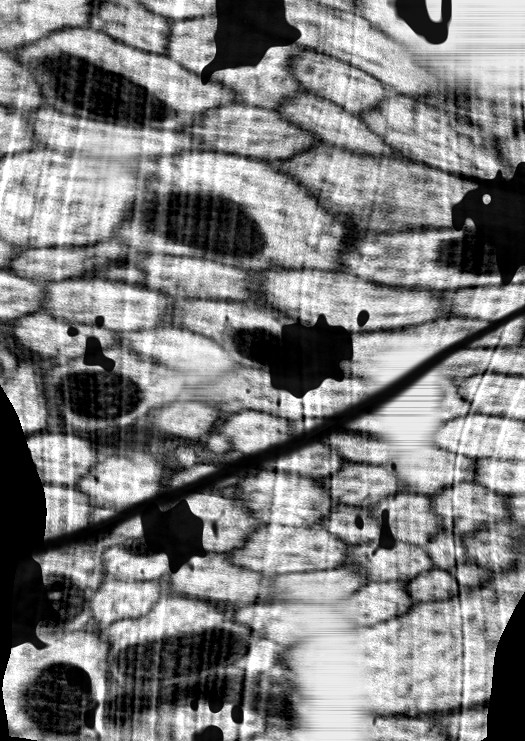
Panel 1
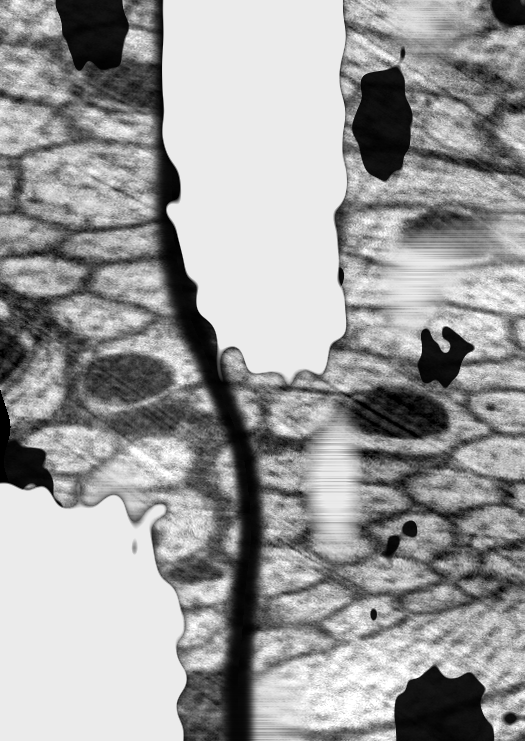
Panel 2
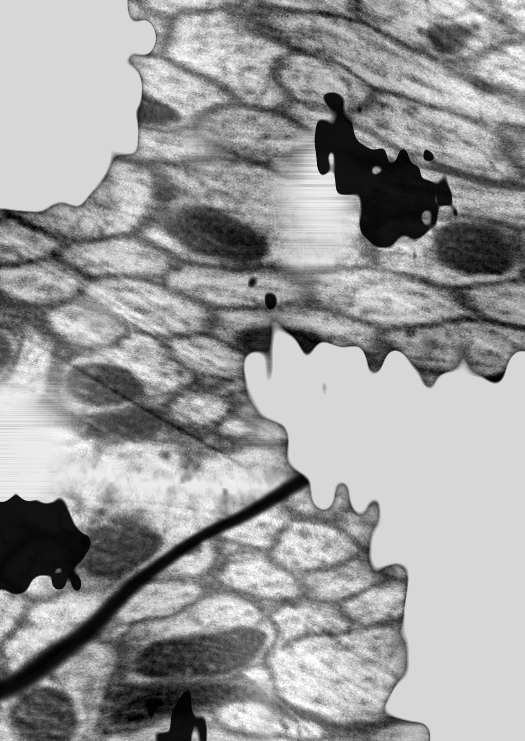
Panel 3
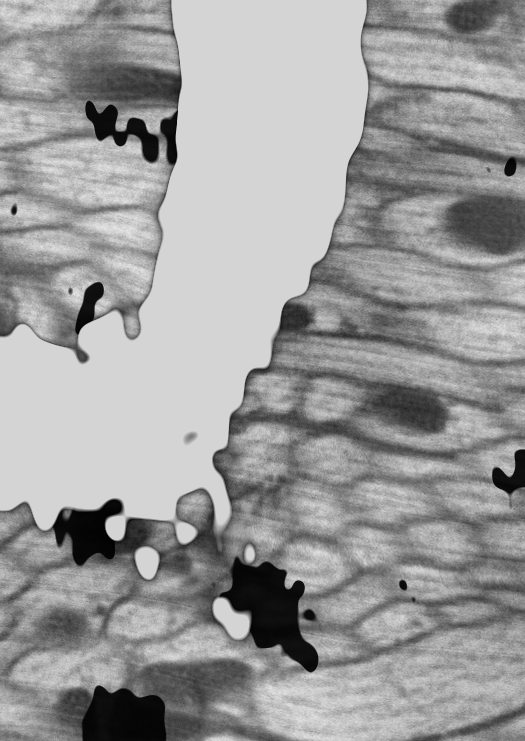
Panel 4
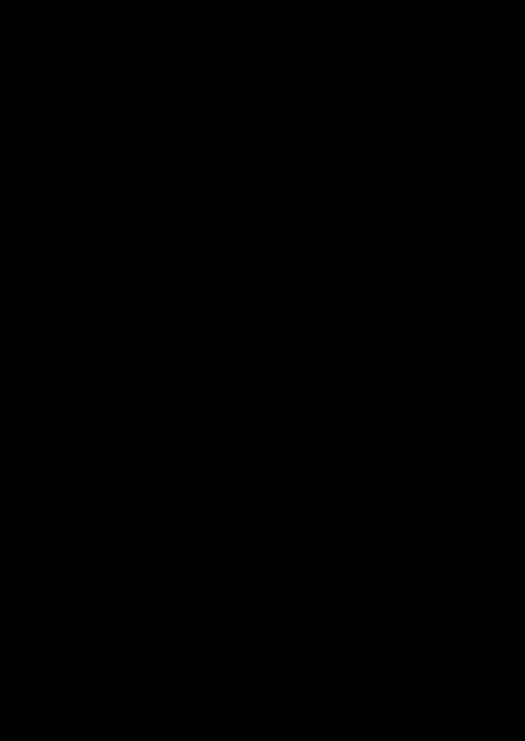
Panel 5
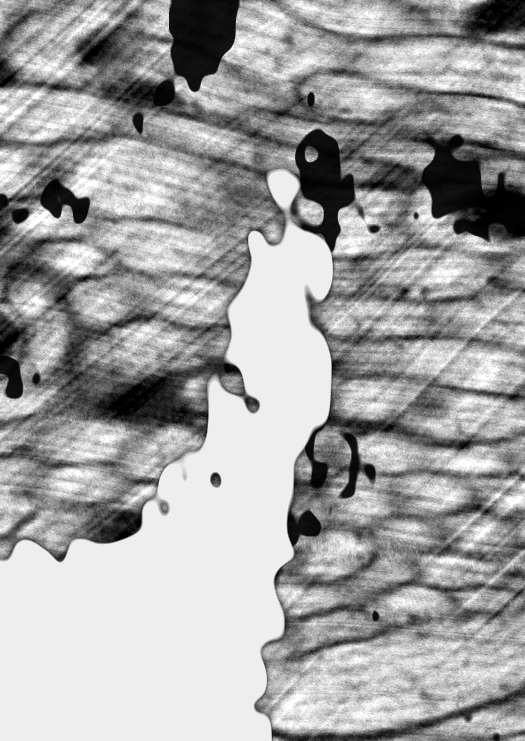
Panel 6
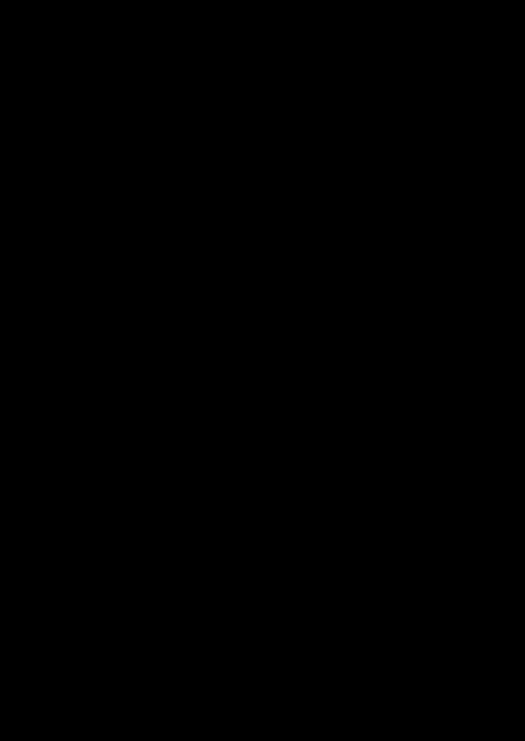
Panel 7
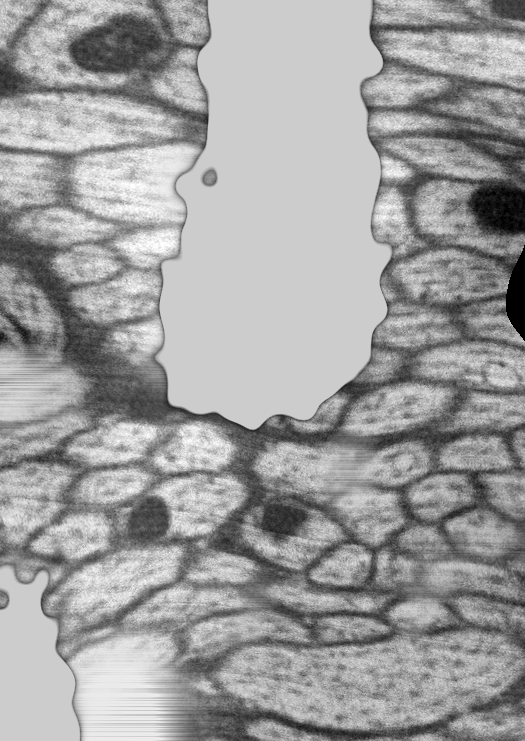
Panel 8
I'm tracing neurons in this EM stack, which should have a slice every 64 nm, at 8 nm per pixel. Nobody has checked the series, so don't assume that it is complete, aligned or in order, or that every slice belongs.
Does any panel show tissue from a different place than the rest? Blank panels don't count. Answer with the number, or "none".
none

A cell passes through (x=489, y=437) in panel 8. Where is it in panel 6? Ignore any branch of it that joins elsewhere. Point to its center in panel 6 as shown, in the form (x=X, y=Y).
(x=476, y=460)

